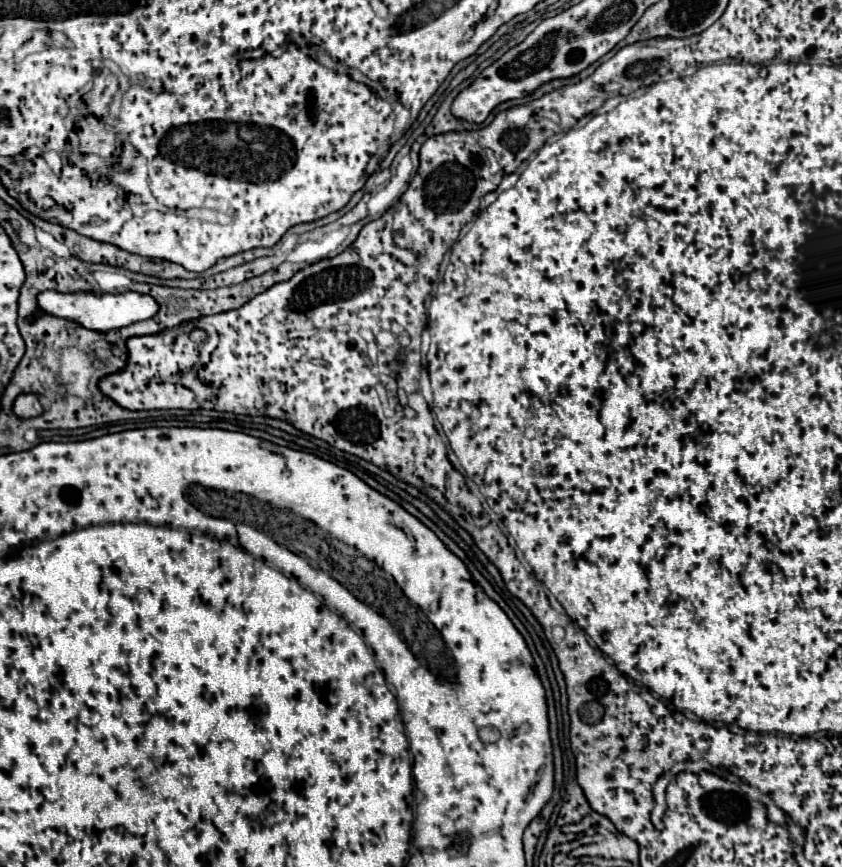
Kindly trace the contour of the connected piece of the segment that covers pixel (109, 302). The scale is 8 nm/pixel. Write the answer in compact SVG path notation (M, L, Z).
M44 291L44 293L38 295L38 305L40 305L42 311L46 311L46 313L50 313L54 317L76 321L78 325L82 325L86 329L92 329L92 331L98 331L98 333L122 329L122 327L128 327L132 323L152 319L158 313L158 309L160 309L154 297L144 295L144 293L134 293L134 291L104 293L104 295L86 293L86 291L76 291L76 293Z

